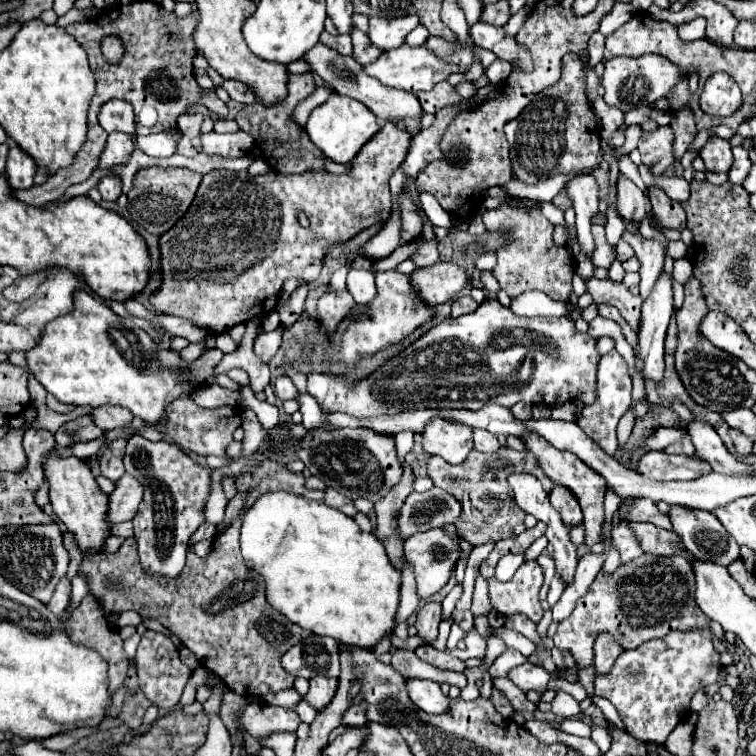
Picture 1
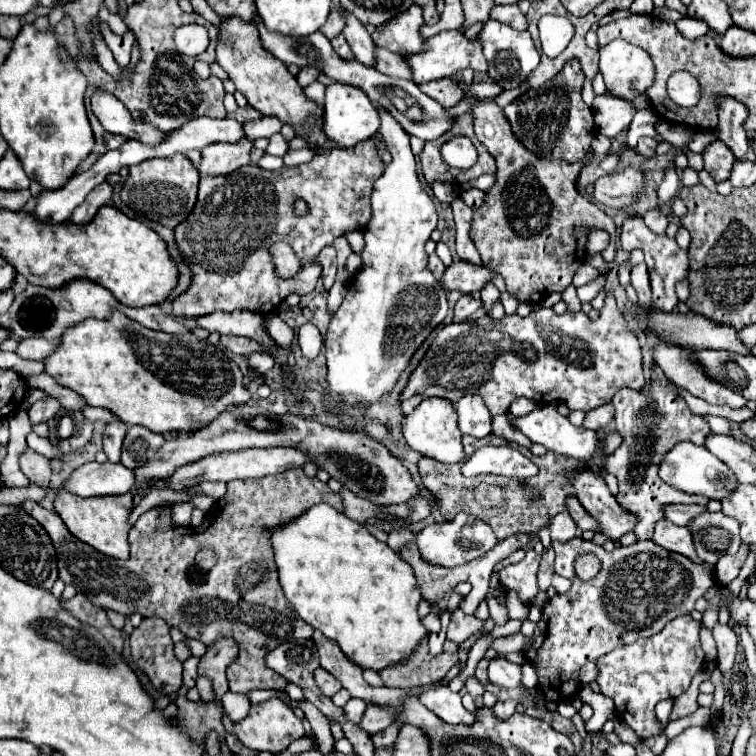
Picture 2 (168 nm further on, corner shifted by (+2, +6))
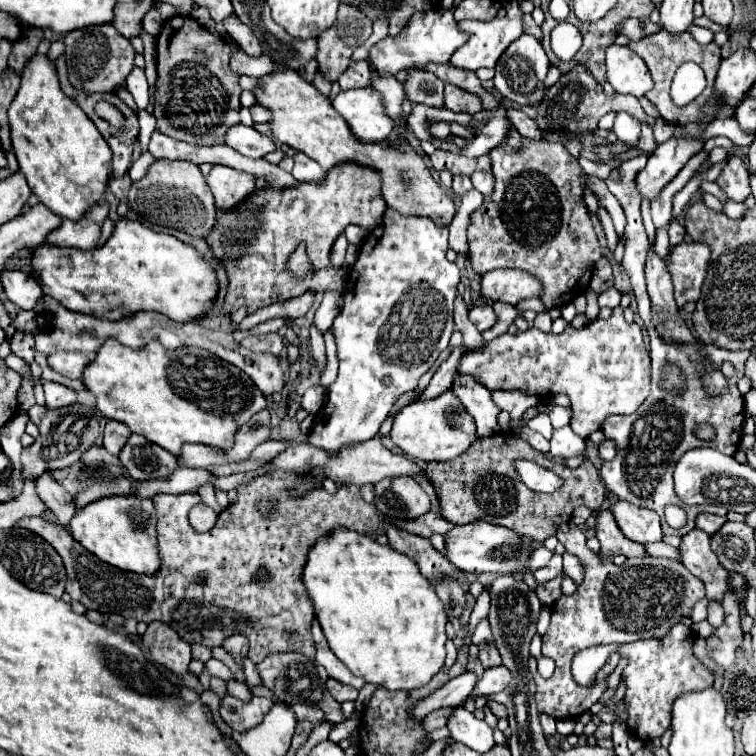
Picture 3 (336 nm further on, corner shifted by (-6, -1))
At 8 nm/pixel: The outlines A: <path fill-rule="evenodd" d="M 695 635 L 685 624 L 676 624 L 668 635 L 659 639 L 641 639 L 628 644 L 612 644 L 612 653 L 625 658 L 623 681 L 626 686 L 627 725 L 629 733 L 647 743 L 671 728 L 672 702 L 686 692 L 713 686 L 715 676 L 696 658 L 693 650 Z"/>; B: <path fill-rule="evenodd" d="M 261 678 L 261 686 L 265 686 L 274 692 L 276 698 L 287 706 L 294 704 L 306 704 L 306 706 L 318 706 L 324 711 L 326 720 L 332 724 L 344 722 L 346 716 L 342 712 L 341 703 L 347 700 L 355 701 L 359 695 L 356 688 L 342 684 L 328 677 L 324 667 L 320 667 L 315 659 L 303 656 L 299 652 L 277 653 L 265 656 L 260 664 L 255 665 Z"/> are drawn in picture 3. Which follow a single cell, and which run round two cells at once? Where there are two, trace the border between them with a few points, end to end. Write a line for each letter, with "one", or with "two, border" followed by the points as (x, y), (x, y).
A: one
B: two, border (329, 678), (325, 682), (325, 687), (328, 693), (340, 703)

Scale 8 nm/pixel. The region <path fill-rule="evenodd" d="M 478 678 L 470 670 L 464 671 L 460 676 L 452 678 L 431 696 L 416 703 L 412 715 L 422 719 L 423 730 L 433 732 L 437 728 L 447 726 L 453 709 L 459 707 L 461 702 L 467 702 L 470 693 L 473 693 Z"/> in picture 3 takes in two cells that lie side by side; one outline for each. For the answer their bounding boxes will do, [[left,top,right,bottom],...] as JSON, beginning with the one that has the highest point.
[[412,670,478,719],[422,706,455,733]]

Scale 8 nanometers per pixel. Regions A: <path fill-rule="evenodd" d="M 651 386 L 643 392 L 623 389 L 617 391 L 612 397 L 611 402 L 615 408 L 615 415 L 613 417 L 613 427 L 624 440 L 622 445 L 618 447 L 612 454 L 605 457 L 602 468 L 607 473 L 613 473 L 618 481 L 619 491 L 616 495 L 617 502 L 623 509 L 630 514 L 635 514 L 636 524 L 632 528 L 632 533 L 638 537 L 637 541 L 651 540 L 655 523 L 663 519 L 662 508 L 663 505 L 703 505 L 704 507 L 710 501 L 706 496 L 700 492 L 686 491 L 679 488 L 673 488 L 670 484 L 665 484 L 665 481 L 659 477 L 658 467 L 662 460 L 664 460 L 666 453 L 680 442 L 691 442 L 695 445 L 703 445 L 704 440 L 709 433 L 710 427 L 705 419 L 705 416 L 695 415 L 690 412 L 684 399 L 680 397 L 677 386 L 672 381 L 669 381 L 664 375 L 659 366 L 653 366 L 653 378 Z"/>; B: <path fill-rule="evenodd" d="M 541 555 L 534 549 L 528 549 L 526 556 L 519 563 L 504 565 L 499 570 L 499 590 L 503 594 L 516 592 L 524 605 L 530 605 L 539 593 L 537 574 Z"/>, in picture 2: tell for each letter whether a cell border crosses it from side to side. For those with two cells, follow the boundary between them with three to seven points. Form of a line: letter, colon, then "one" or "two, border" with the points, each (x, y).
A: one
B: one

